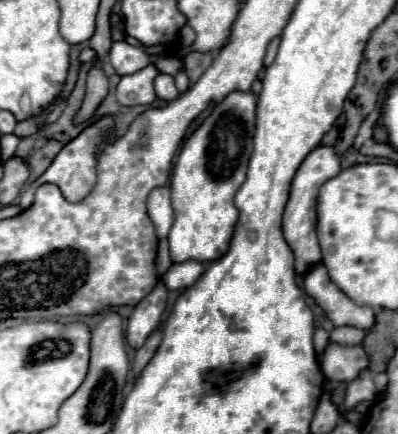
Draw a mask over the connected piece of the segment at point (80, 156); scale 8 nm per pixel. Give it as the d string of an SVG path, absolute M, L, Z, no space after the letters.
M106 114L106 116L102 116L100 120L96 120L94 124L90 124L88 128L84 128L74 140L70 140L70 142L58 152L58 156L52 160L52 164L48 166L48 170L46 170L38 180L34 180L34 182L20 194L20 202L18 202L20 208L26 210L26 208L34 202L34 192L36 192L36 188L42 186L42 184L46 184L46 182L56 184L56 186L62 190L62 196L64 196L68 202L80 202L80 200L84 200L84 198L92 192L92 188L94 188L94 184L96 184L96 164L98 164L98 162L96 162L96 148L98 148L98 144L102 142L102 138L112 132L112 128L114 128L114 118L112 118L110 114Z

